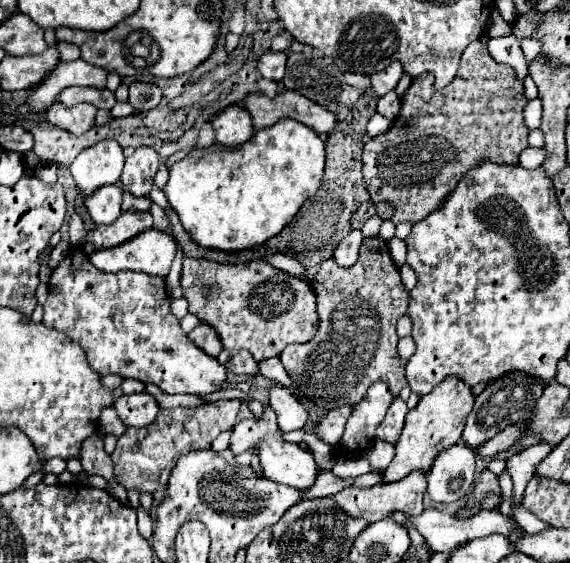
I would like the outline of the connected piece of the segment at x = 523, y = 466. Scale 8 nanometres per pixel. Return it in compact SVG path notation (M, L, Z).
M549 444L533 445L506 461L507 470L513 480L512 511L520 505L526 485L534 475L536 466L552 450Z

